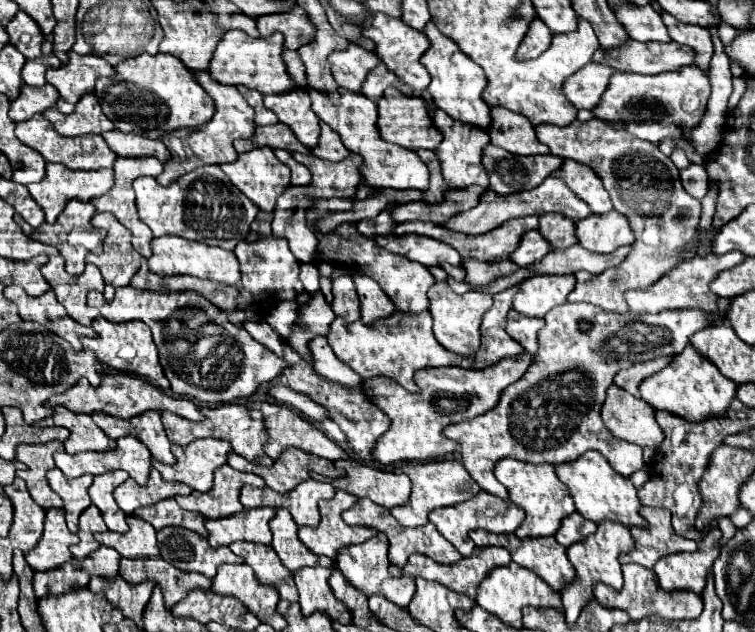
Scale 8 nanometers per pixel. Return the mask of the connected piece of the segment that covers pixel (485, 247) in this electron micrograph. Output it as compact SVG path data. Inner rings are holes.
M520 217L510 219L504 225L482 233L482 235L462 235L458 231L450 231L440 225L418 221L418 233L426 237L434 237L442 243L454 245L458 253L462 253L462 259L472 257L480 261L494 261L494 259L508 259L512 249L518 243L518 237L522 233L538 229L538 217Z

